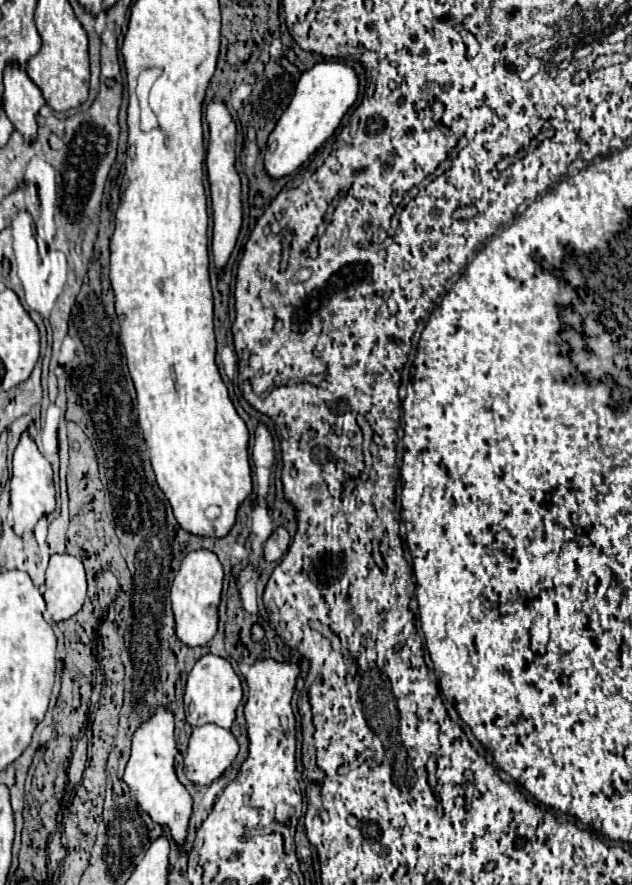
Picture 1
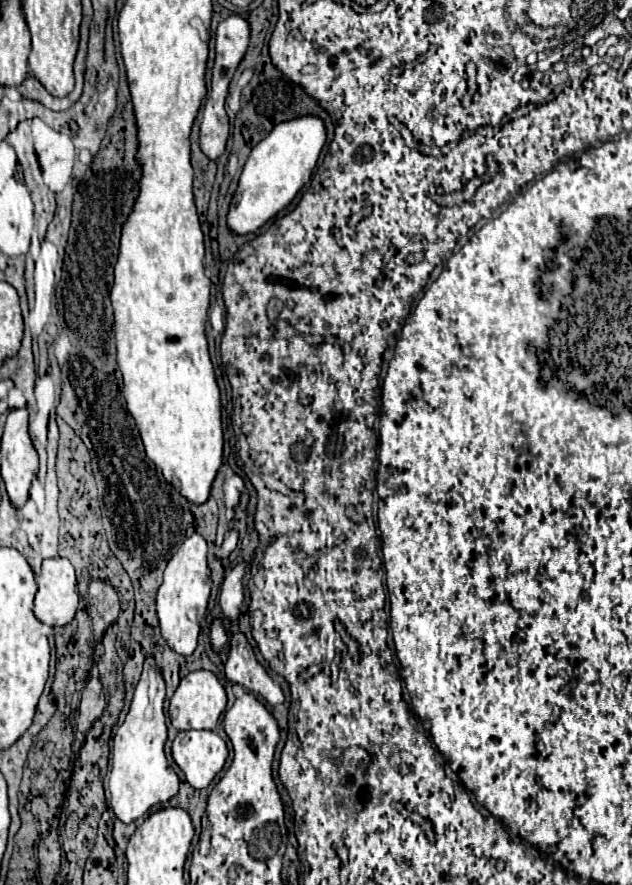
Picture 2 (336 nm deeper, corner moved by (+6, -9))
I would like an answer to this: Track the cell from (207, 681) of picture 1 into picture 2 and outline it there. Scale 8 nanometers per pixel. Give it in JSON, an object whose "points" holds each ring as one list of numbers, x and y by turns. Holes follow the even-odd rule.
{"points":[[195,670,179,682,169,704,169,718,177,730,191,730,191,728,215,730,225,706,227,706,227,694,217,676,209,670]]}

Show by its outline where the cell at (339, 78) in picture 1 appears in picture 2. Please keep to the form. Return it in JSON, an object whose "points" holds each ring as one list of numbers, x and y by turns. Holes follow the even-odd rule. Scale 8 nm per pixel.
{"points":[[305,114,305,116,297,116,293,120,287,120,283,124,277,124,249,154,249,160,245,162,245,168,241,172,239,178,239,186,237,192,233,196,231,208,229,208,229,216,227,216,227,224,231,228,233,234,249,234,259,230,269,218,273,218,279,210,283,210,295,196,297,192,303,188,305,182,311,180,313,168,317,164,317,158,321,154,321,148,325,144,325,124,319,116,313,114]]}

